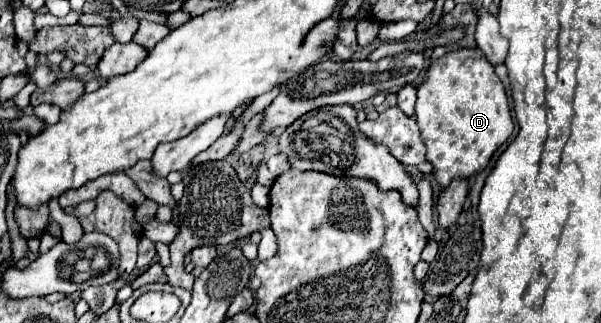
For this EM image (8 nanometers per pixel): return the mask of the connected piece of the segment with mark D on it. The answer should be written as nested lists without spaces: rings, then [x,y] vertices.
[[[458,48],[446,52],[442,58],[436,58],[428,66],[424,82],[416,90],[416,120],[428,148],[426,158],[434,166],[434,176],[442,188],[448,186],[452,178],[470,178],[486,168],[496,148],[502,146],[514,130],[504,84],[496,76],[494,66],[484,58],[484,52],[478,48]]]

